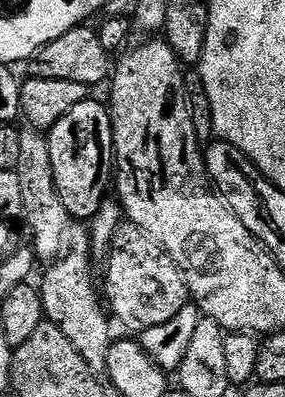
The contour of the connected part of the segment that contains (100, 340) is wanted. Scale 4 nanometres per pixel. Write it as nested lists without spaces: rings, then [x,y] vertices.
[[[85,241],[78,242],[69,252],[63,253],[53,264],[47,265],[46,275],[40,281],[42,291],[42,313],[45,321],[56,324],[68,340],[72,340],[72,348],[84,356],[88,368],[94,374],[105,375],[108,348],[112,341],[110,335],[111,319],[104,309],[100,290],[94,287],[94,274],[90,271],[92,254]]]

